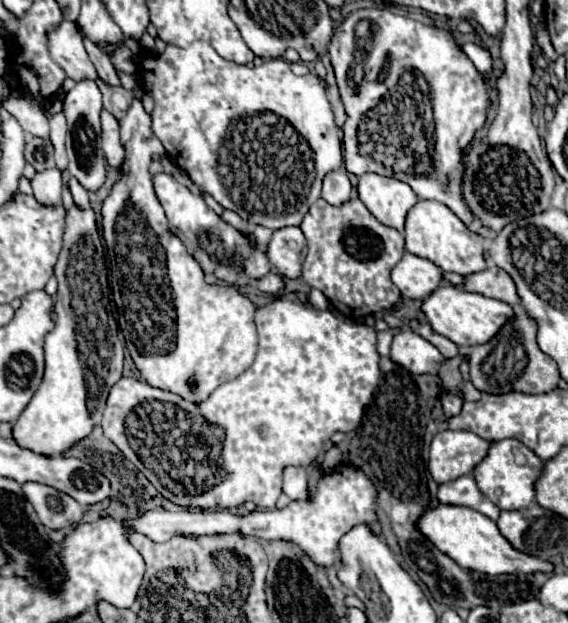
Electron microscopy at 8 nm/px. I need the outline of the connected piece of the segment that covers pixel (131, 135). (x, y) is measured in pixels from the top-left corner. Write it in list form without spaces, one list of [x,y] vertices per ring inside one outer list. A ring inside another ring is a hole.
[[[134,99],[126,117],[120,121],[120,137],[126,157],[120,167],[118,181],[102,203],[102,237],[106,241],[110,259],[112,295],[118,309],[118,325],[124,333],[128,351],[138,371],[142,373],[142,379],[146,379],[152,387],[172,391],[192,403],[200,403],[218,385],[236,379],[252,365],[258,349],[258,333],[254,325],[256,307],[234,285],[208,285],[204,281],[200,263],[186,251],[184,243],[170,233],[164,209],[152,187],[152,175],[148,171],[152,155],[164,155],[166,151],[152,133],[150,115],[144,111],[138,99]],[[192,377],[196,379],[196,385],[190,385]]]

